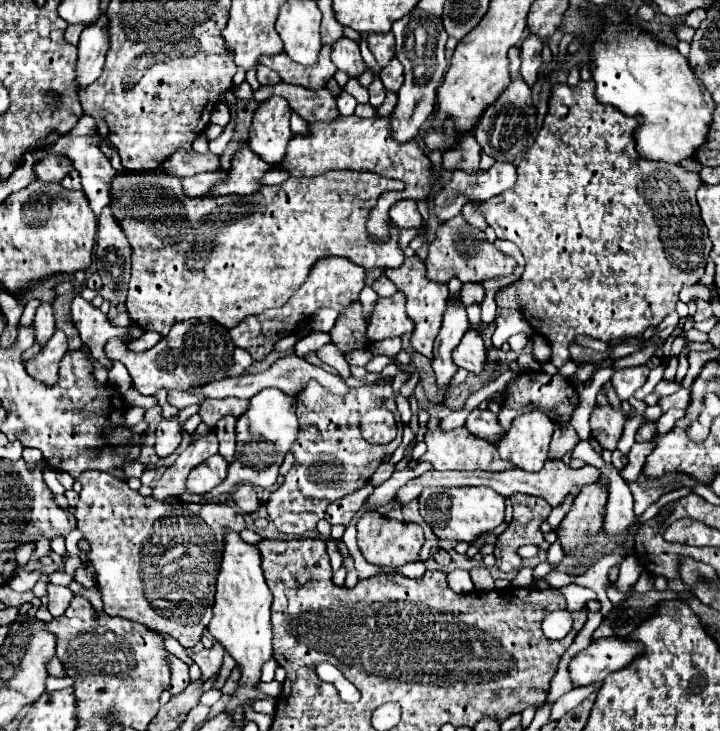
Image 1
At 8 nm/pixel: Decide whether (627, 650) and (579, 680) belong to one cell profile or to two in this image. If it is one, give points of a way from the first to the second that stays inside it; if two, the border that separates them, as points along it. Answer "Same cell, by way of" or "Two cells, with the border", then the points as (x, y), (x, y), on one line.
Same cell, by way of (603, 650), (584, 676)

